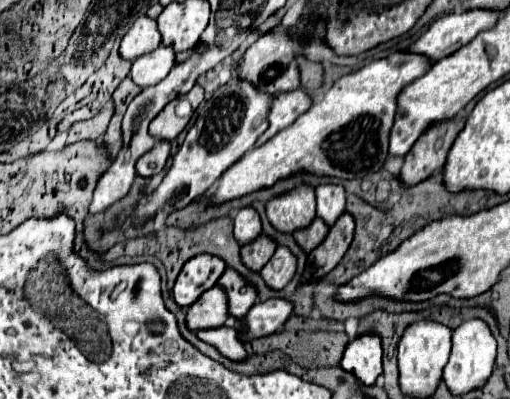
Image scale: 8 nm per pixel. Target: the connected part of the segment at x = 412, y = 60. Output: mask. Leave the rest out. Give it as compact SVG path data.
M396 51L396 53L388 55L386 59L370 61L362 69L340 77L330 87L330 91L324 93L324 97L320 101L312 103L312 107L306 113L302 113L290 127L276 133L262 147L254 147L238 163L234 163L234 167L226 169L226 173L220 177L220 181L212 189L212 193L208 197L208 205L222 205L226 201L240 199L240 197L250 195L254 191L270 189L280 179L288 179L296 173L310 173L310 175L316 175L316 177L358 179L358 177L366 177L366 175L372 175L372 173L380 171L382 165L384 165L386 153L388 153L388 133L390 133L390 127L394 123L396 97L408 83L412 83L414 79L424 75L430 67L432 67L432 63L424 55L412 55L412 53L406 53L406 51Z

